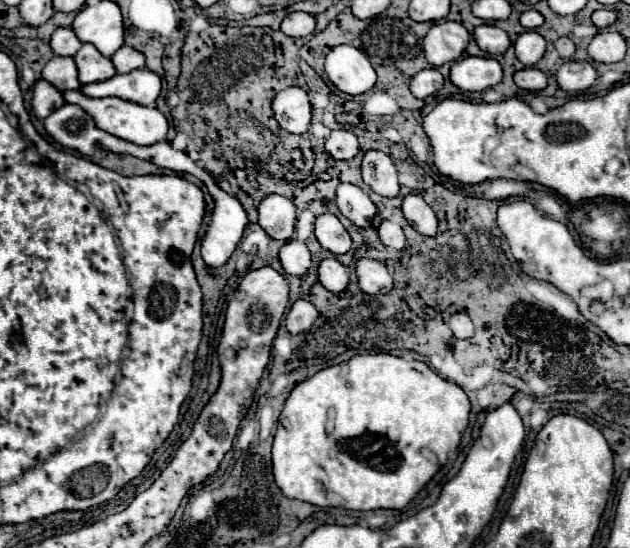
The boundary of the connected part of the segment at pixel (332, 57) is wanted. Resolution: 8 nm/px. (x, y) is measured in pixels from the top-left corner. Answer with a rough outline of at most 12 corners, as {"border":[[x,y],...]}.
{"border":[[351,45],[325,59],[325,75],[347,95],[375,85],[369,59]]}

